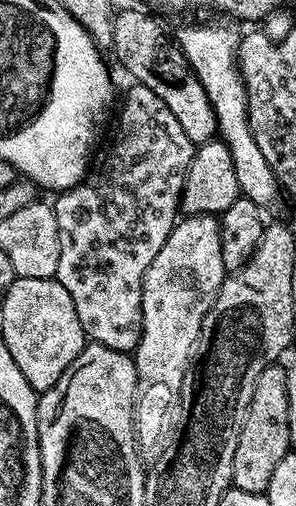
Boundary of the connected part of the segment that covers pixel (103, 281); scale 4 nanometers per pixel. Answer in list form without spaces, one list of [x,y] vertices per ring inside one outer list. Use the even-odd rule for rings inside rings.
[[[133,83],[131,87],[120,108],[116,145],[105,158],[104,165],[73,188],[59,193],[54,200],[60,243],[54,279],[66,286],[66,294],[70,294],[74,310],[78,310],[78,322],[82,322],[85,337],[110,346],[110,350],[129,354],[135,353],[142,334],[142,281],[150,262],[154,262],[158,250],[166,246],[166,238],[170,238],[177,222],[180,195],[194,151],[194,145],[166,103],[140,83]]]

